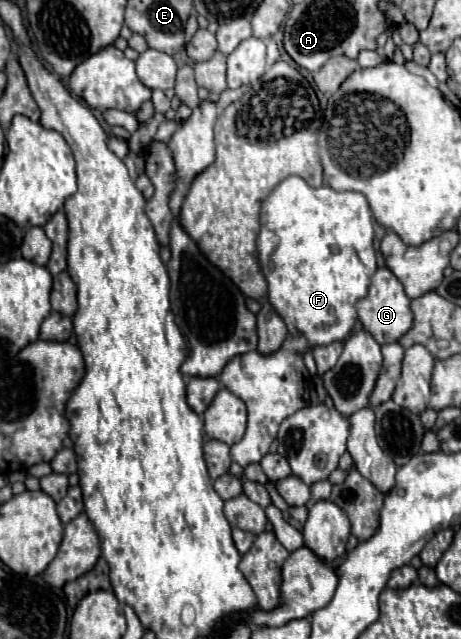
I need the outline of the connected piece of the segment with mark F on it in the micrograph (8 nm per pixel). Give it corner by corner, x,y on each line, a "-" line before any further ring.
291,175
283,179
261,205
257,257
269,285
269,303
283,317
289,333
305,335
311,347
343,341
357,319
355,303
367,295
369,279
377,271
371,207
357,191
335,191
329,185
311,187
305,179

